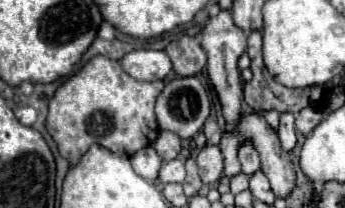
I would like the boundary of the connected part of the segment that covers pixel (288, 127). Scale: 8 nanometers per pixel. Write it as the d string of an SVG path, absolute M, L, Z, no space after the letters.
M283 112L279 120L281 120L281 124L279 124L277 134L279 134L279 140L281 140L283 150L289 152L289 150L293 150L293 146L297 142L297 136L295 136L295 114Z

